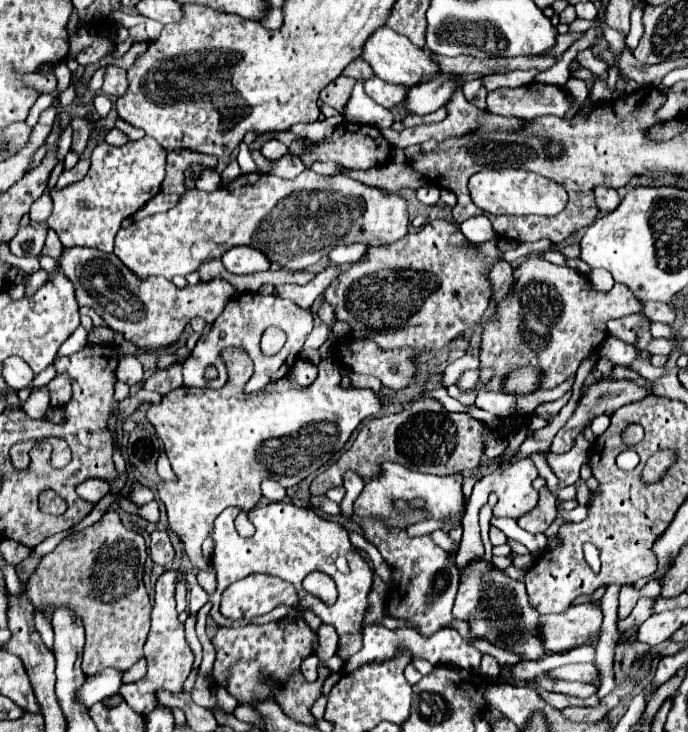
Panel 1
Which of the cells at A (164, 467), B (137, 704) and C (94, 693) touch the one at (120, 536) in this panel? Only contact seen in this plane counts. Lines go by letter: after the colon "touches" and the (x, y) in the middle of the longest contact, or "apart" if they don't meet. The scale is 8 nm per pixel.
A: apart
B: touches (148, 632)
C: touches (106, 668)

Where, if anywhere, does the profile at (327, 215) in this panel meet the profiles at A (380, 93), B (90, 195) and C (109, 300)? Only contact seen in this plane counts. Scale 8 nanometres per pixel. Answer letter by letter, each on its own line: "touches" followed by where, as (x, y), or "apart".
A: apart
B: touches (114, 239)
C: touches (135, 274)

